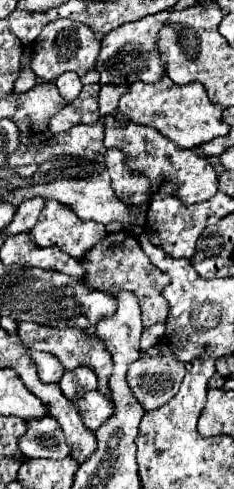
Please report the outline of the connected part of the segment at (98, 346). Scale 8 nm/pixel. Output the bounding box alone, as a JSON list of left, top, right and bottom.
[18,322,112,396]

